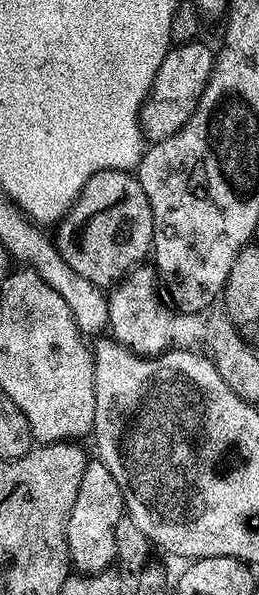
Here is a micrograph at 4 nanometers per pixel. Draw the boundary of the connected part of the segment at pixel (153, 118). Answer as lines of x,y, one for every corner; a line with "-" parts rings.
201,42
177,44
169,47
166,58
162,58
162,66
158,66
158,74
152,82
152,88
144,99
139,110
140,130
148,142
165,140
174,134
188,121
196,102
210,74
214,63
213,49
208,49

